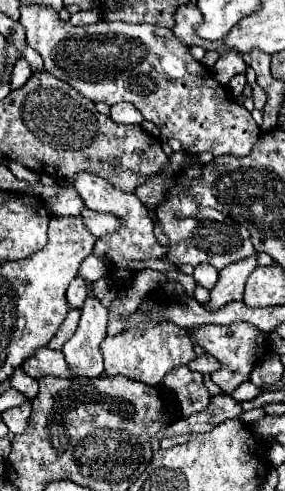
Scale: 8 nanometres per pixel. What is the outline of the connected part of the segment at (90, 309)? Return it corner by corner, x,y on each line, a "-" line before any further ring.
86,281
86,287
88,287
88,297
82,305
82,319
78,331
62,347
62,353
70,369
78,377
100,377
104,373
100,343
106,337
108,309
94,297
92,281

